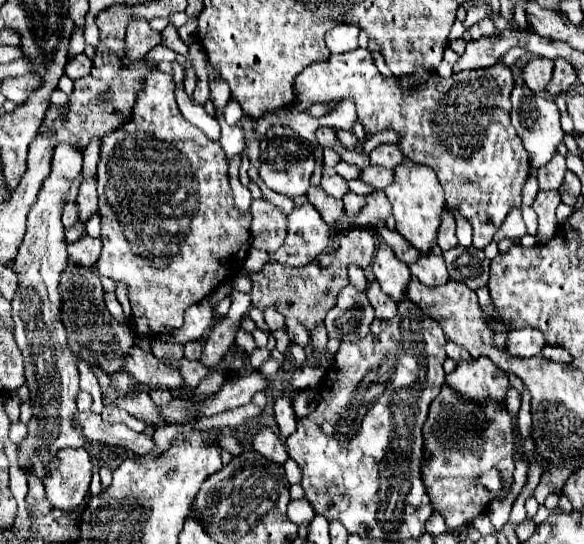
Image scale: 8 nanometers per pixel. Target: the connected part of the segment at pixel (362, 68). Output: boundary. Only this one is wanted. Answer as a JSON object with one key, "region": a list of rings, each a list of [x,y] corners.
{"region":[[[362,48],[344,54],[332,54],[324,62],[308,66],[296,78],[296,110],[306,110],[312,104],[325,104],[333,100],[352,100],[356,104],[358,120],[364,124],[366,136],[374,136],[382,130],[394,130],[398,134],[398,148],[402,154],[414,162],[430,166],[438,182],[444,188],[446,208],[460,210],[460,214],[474,228],[474,246],[484,249],[492,240],[494,232],[500,228],[504,216],[512,206],[522,204],[522,186],[530,174],[528,150],[520,142],[520,136],[510,124],[510,90],[514,76],[508,66],[498,62],[488,70],[464,70],[442,78],[432,70],[416,68],[406,76],[382,76],[372,62],[372,58],[362,56]]]}

